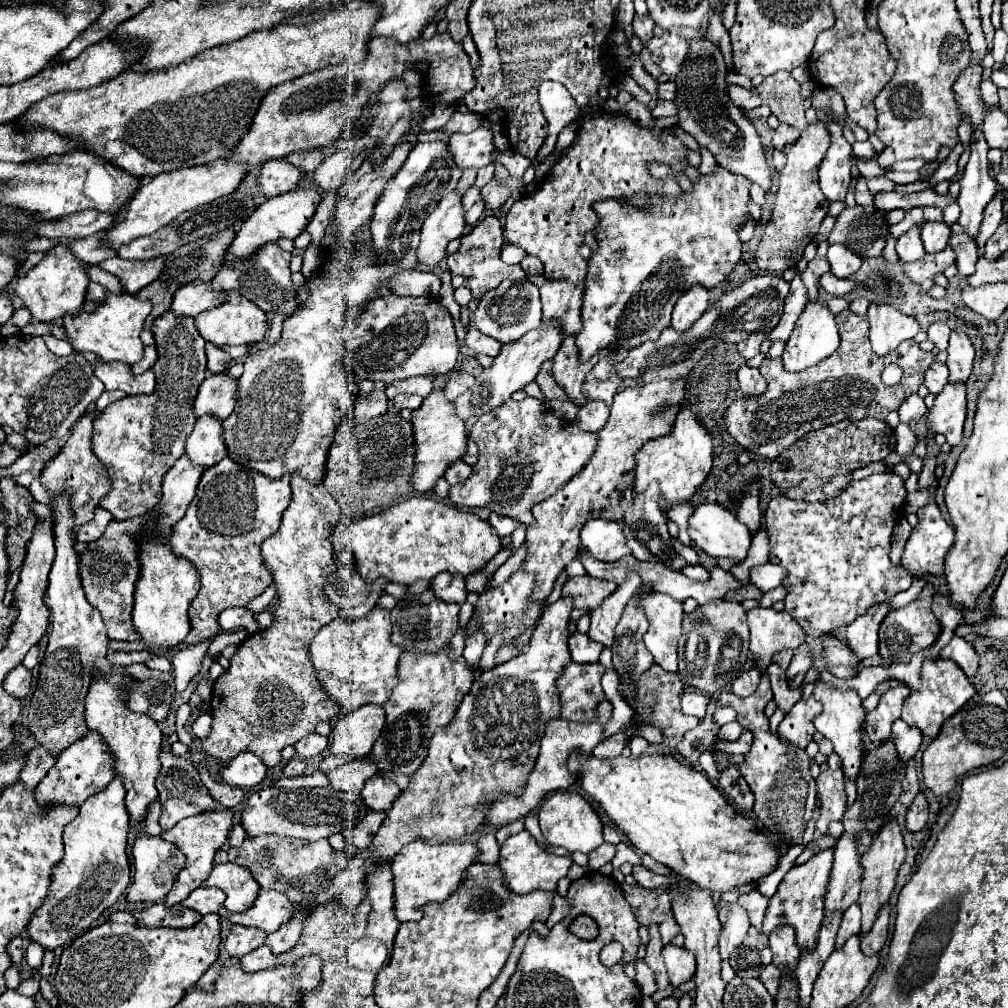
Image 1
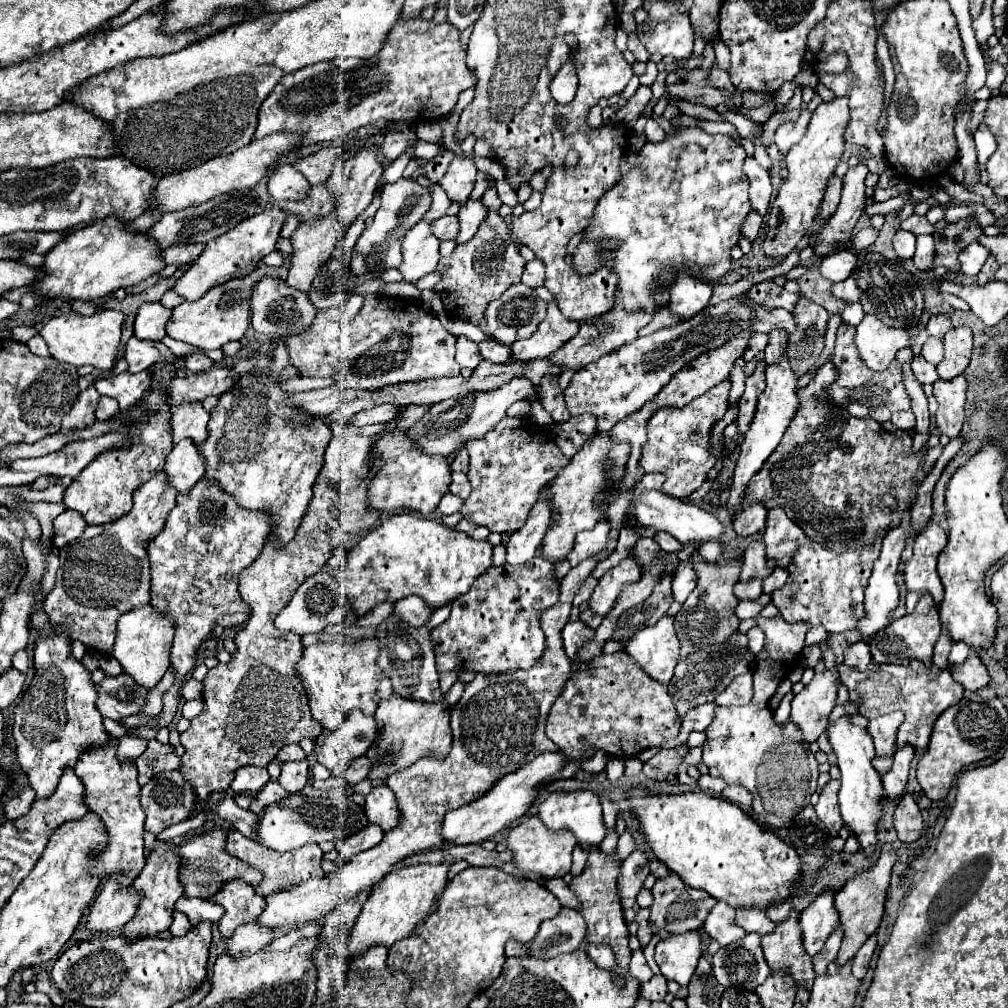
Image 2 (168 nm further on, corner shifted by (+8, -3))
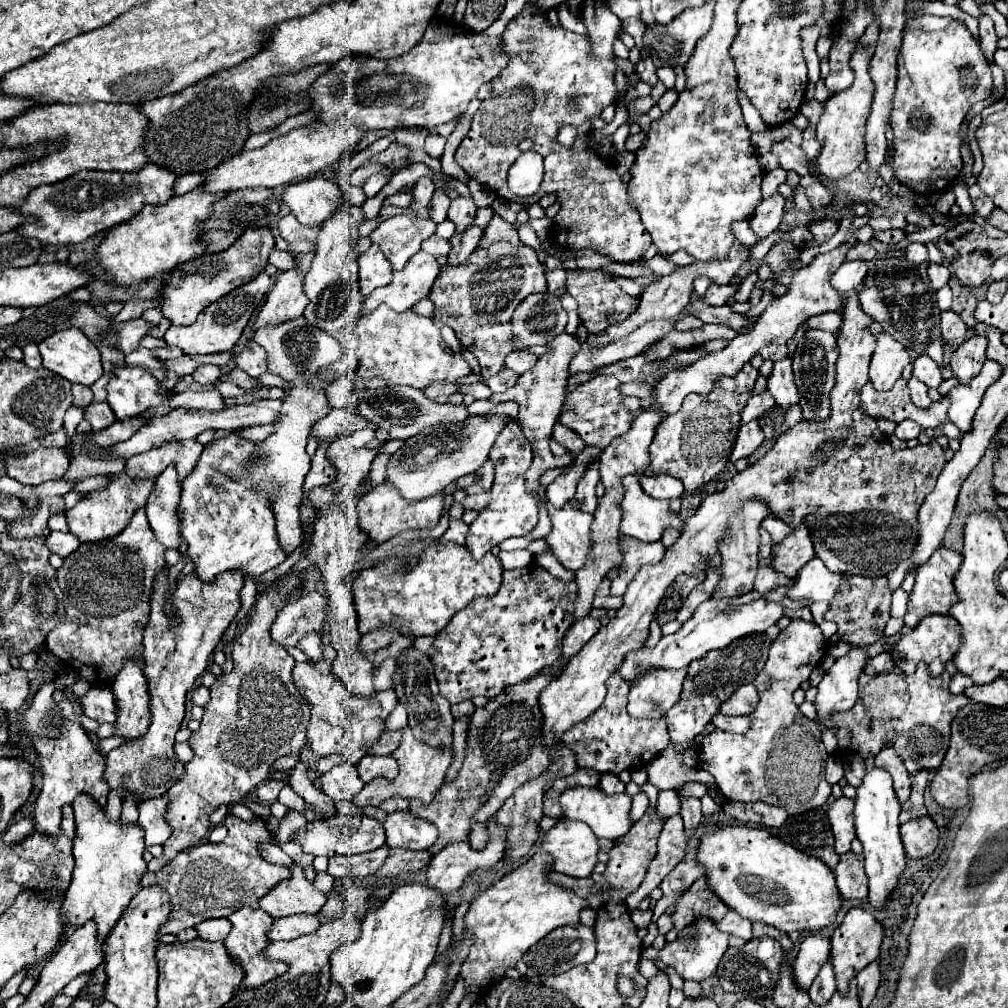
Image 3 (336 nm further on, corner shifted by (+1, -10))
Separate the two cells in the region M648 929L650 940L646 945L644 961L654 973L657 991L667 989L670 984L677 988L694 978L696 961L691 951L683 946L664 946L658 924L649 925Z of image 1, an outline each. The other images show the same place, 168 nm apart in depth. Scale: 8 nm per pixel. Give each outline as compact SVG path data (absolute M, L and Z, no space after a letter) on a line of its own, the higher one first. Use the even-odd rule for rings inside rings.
M658 924L648 926L649 931L649 944L646 945L646 953L644 957L645 963L649 966L650 971L654 973L654 979L657 981L657 991L663 991L669 987L668 975L664 961L662 959L663 943L661 942Z
M665 945L662 948L662 959L668 975L668 981L677 988L685 981L694 978L696 970L695 956L686 948Z

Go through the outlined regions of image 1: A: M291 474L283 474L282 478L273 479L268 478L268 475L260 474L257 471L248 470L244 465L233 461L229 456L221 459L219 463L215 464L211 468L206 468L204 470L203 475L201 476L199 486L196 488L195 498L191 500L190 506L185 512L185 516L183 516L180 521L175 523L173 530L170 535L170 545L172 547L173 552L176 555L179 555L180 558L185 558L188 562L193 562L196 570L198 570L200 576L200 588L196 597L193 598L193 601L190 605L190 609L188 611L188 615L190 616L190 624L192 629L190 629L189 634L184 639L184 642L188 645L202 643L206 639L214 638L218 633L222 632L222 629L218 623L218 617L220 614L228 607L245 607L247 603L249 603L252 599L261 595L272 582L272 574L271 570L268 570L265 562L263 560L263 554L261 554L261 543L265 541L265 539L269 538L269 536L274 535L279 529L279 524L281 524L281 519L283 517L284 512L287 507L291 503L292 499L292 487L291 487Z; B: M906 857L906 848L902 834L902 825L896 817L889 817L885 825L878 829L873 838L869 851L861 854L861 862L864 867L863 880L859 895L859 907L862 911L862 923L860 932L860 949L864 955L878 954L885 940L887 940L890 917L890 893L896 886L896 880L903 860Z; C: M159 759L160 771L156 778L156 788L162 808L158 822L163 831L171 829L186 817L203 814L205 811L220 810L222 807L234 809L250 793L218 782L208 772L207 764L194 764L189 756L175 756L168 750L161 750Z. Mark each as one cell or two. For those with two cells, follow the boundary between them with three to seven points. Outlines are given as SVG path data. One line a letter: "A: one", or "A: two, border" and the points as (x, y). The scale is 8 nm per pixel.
A: one
B: two, border (887, 904), (883, 904), (878, 909), (876, 919), (869, 930), (860, 934)
C: two, border (195, 764), (194, 766), (197, 769), (200, 781), (206, 787), (210, 796), (222, 806)

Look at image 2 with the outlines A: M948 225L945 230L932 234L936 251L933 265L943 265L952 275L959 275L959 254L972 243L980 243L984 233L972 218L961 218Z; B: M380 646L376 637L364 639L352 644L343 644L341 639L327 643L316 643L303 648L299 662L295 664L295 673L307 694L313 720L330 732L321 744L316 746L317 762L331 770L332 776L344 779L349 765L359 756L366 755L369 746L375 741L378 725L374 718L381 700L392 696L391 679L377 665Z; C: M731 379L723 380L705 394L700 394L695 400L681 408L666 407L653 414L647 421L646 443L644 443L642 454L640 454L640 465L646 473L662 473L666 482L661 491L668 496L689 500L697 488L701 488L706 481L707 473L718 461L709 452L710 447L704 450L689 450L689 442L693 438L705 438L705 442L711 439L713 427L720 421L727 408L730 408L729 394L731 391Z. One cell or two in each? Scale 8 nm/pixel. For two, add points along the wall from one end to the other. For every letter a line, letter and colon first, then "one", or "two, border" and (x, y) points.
A: one
B: two, border (373, 716), (366, 715), (360, 710), (354, 710), (340, 726), (330, 732)
C: one

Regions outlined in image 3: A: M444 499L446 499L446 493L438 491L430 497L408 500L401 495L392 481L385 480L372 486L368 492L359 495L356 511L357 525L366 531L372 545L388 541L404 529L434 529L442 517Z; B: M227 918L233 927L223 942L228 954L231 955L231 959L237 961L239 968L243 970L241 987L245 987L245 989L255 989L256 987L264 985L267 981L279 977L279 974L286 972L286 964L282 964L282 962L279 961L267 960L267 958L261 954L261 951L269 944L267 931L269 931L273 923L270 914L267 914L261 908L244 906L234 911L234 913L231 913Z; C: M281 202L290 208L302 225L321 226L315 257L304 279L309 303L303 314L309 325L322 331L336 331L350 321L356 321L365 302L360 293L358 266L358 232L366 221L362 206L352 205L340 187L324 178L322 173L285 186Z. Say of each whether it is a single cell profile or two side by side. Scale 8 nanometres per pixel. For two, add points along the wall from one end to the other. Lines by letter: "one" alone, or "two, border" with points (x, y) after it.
A: one
B: one
C: two, border (343, 195), (332, 210), (321, 225)

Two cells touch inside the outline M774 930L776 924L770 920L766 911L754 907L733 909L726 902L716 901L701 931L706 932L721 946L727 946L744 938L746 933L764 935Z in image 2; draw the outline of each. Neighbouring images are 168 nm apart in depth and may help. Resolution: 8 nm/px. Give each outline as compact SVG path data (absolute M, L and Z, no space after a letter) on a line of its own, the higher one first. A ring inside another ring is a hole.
M716 901L701 931L706 932L721 946L739 941L746 935L745 930L736 922L736 909L722 901Z
M744 907L736 909L736 922L745 933L769 934L776 930L776 924L770 920L766 911L760 908Z

